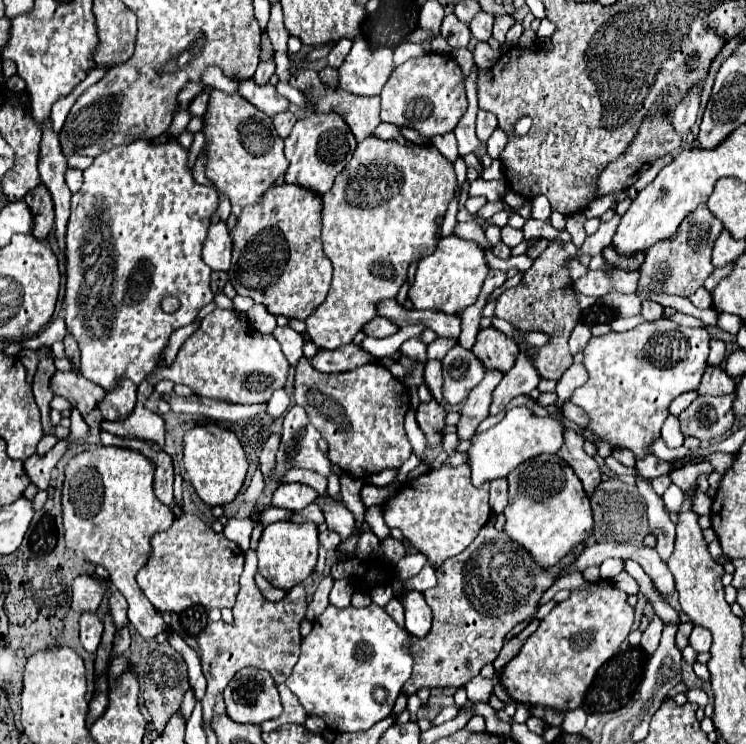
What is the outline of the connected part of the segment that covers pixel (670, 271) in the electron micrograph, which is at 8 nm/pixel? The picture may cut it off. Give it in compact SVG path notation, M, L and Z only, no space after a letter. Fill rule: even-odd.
M705 206L693 210L681 222L679 230L675 232L675 238L657 242L655 246L651 246L651 250L645 252L645 262L639 268L641 274L639 290L657 292L657 294L677 294L677 296L695 294L715 270L711 262L711 250L721 232L723 232L723 224Z

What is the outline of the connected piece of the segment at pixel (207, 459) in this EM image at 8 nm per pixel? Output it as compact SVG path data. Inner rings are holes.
M205 424L195 426L187 430L183 438L183 464L189 476L189 482L193 484L199 498L209 506L223 506L235 500L237 492L243 486L245 474L247 474L247 458L243 452L241 442L231 430L219 428L217 424Z

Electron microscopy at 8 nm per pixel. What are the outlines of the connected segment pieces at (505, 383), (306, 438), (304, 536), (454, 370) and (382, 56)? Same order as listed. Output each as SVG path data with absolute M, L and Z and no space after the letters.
M527 350L519 352L519 358L515 360L515 366L503 376L499 386L493 390L493 404L491 404L491 414L499 414L505 410L511 398L531 392L539 382L539 372L535 370L533 358L527 354Z
M297 404L291 406L283 420L281 444L277 450L271 478L281 484L283 474L291 468L307 468L323 476L335 474L333 462L319 448L319 440L321 434L311 426L307 412Z
M273 522L265 526L263 536L257 546L259 558L259 574L269 580L273 586L289 590L295 584L303 582L317 564L317 548L319 548L319 530L313 522Z
M455 344L443 358L443 398L455 406L467 398L475 384L481 382L485 370L475 354Z
M357 36L349 56L339 66L339 88L357 96L379 96L393 72L391 48L375 48Z

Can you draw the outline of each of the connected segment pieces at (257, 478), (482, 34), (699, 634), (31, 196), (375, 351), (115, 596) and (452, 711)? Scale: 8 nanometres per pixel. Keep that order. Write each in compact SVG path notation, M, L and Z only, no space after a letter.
M259 466L257 471L255 472L250 486L247 488L246 492L244 493L244 500L248 502L255 502L257 498L261 495L264 489L264 479L262 476L261 471L259 470Z
M479 12L469 24L473 38L479 42L487 42L491 38L491 28L493 28L493 16L487 12Z
M695 626L691 636L689 636L689 644L697 650L697 652L709 652L711 650L711 632L703 626Z
M39 184L37 188L33 188L27 196L25 196L27 206L33 212L33 234L43 240L51 228L53 228L53 220L55 220L55 210L53 210L53 202L51 202L51 194L47 194L47 188L43 184Z
M407 326L401 328L397 334L387 336L387 338L365 338L361 348L369 350L369 354L373 354L375 358L387 358L387 356L395 356L401 348L401 344L413 336L419 336L423 332L425 326Z
M113 590L109 596L109 604L111 604L111 618L117 630L123 630L129 622L127 622L127 600L123 598L123 594L119 594L119 590Z
M451 704L451 706L447 706L447 708L443 708L441 710L441 714L435 718L431 722L431 726L437 726L442 724L443 722L453 720L455 716L457 716L457 712L459 712L459 708L457 708L457 704Z

